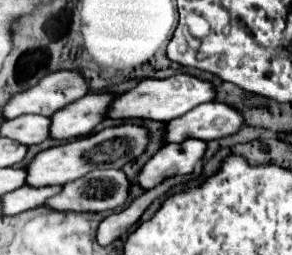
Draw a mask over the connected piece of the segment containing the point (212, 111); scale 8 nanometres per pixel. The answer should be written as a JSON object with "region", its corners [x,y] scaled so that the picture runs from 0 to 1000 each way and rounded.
{"region":[[[705,400],[630,455],[610,455],[562,494],[562,565],[630,557],[644,541],[678,541],[699,557],[788,533],[829,502],[829,455],[808,424],[753,400]]]}

